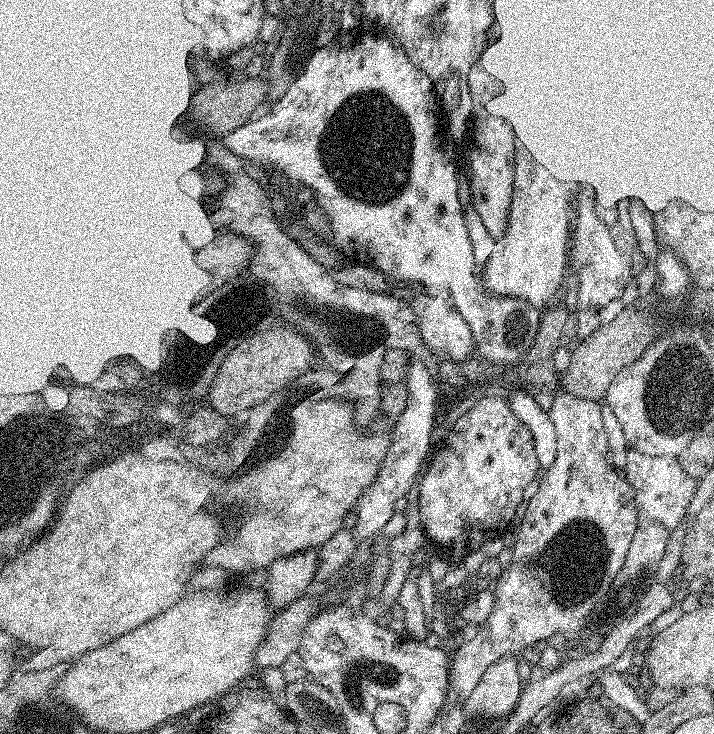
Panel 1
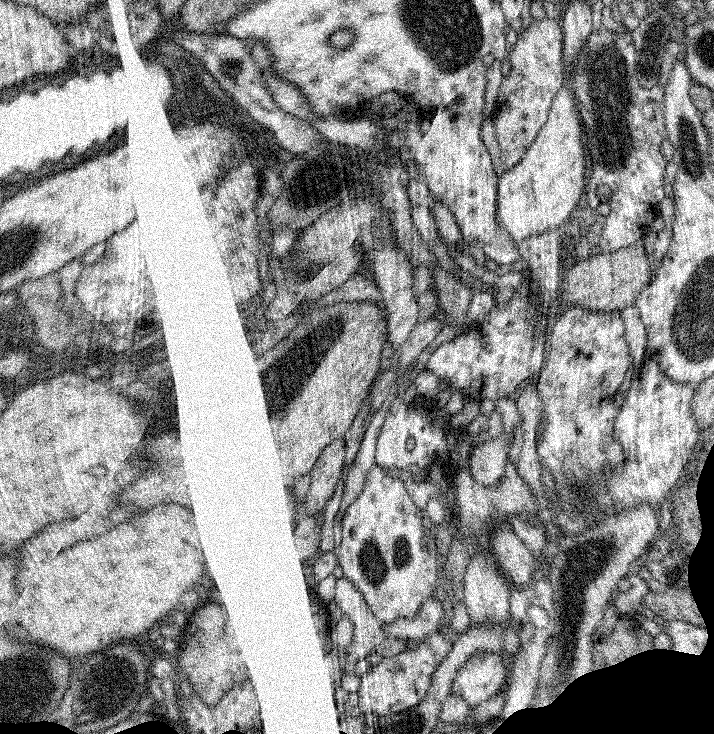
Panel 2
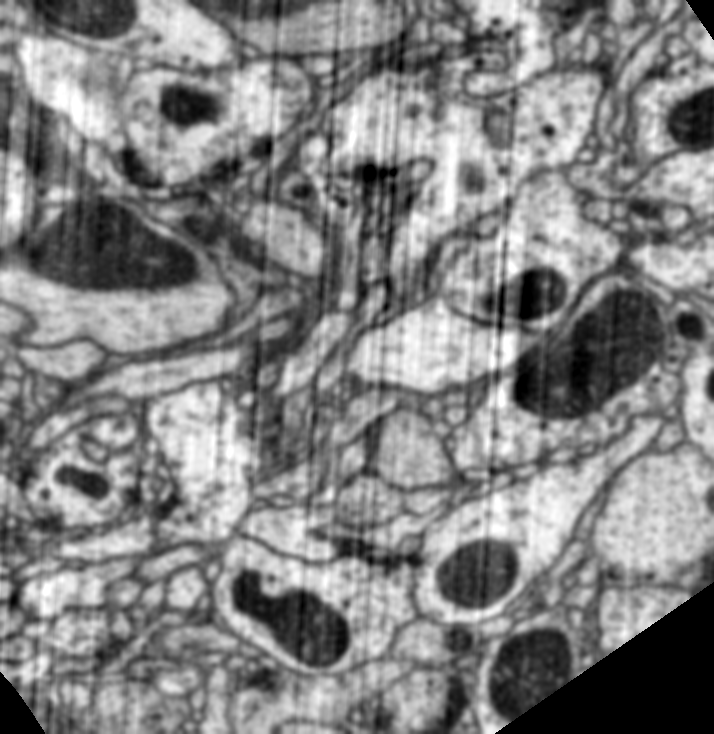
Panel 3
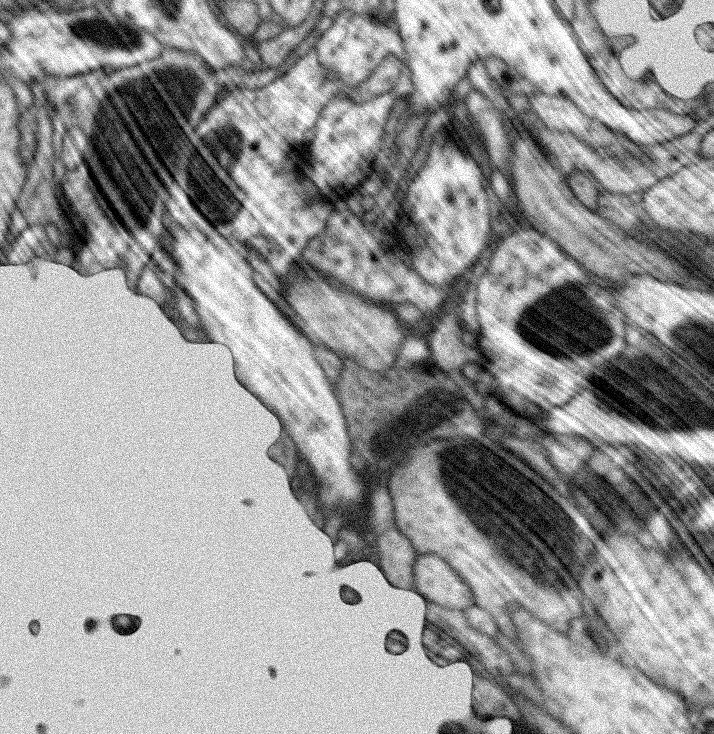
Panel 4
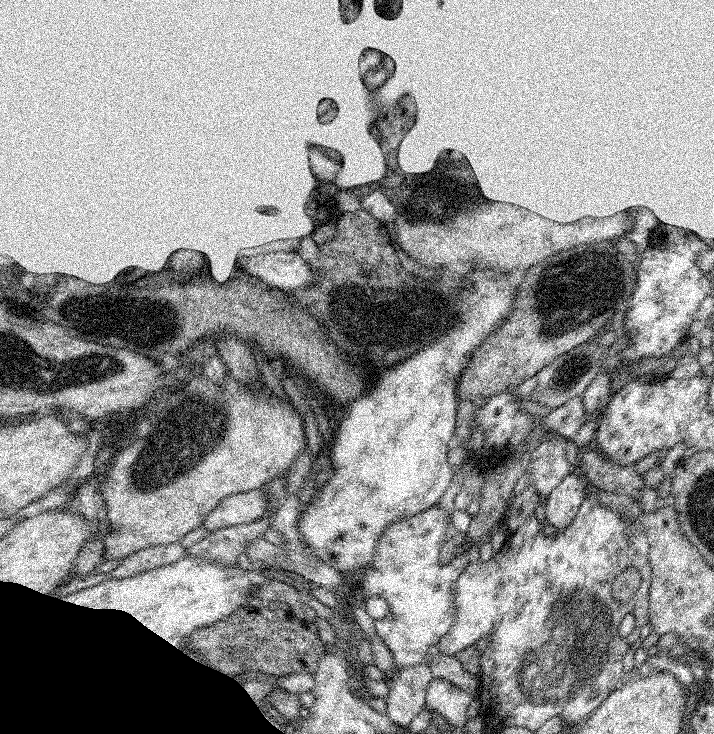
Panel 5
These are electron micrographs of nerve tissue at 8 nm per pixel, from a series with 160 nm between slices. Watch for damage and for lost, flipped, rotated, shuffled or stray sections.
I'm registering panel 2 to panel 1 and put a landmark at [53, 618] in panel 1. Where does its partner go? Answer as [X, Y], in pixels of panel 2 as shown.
[5, 510]

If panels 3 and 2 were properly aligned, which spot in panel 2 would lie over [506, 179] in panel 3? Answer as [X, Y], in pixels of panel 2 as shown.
[480, 4]

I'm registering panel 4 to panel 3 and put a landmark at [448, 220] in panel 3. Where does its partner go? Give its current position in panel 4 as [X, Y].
[315, 189]

